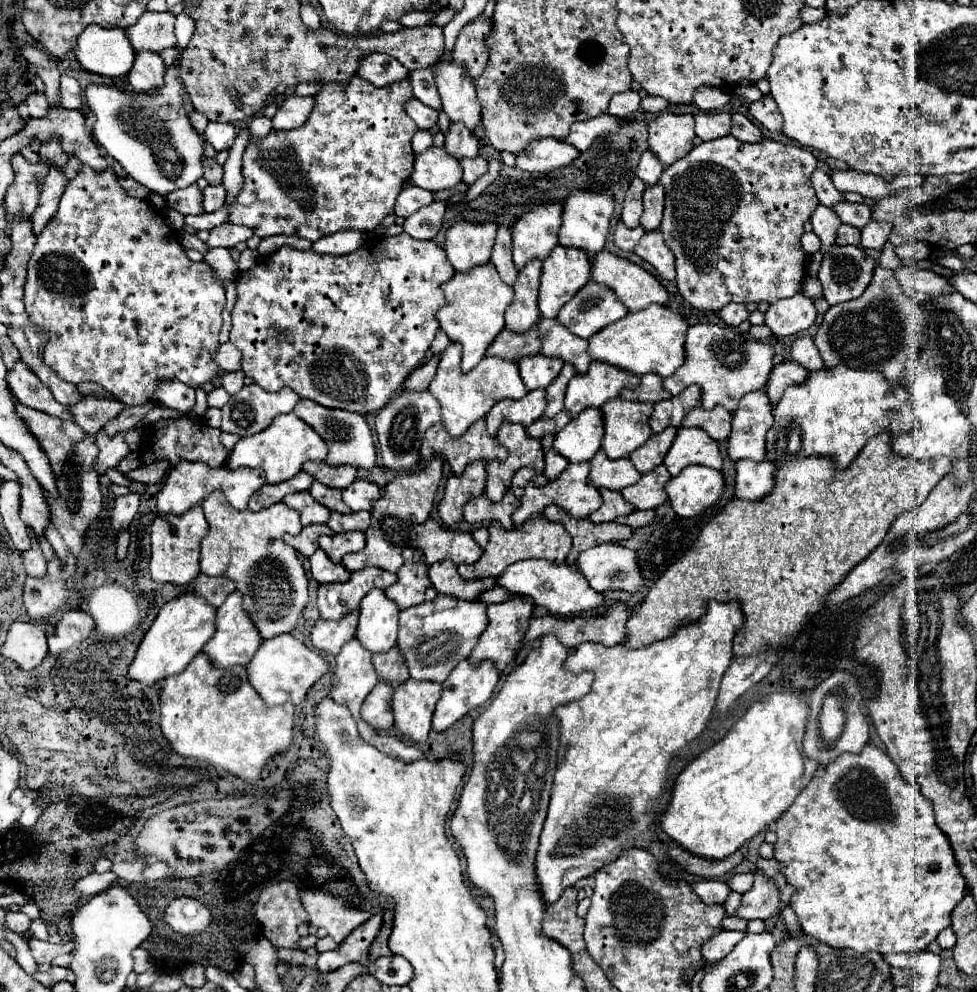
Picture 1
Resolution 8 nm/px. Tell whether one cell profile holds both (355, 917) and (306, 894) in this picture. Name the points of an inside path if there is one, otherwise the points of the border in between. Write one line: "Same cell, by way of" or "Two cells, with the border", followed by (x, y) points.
Same cell, by way of (329, 913)

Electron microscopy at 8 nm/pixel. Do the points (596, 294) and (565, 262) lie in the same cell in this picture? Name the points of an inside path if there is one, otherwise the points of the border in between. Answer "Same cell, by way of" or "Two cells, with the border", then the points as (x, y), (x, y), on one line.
Two cells, with the border (557, 318), (561, 307), (568, 303), (573, 298), (573, 295), (578, 293), (590, 280)

